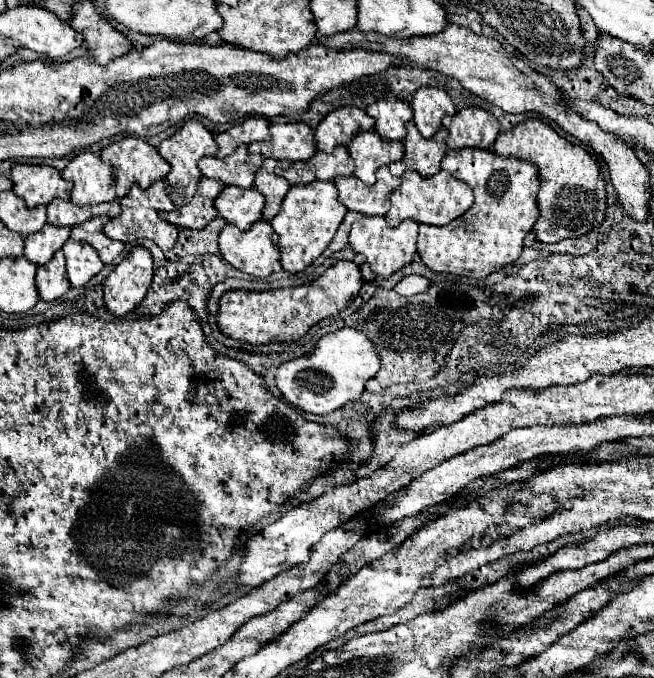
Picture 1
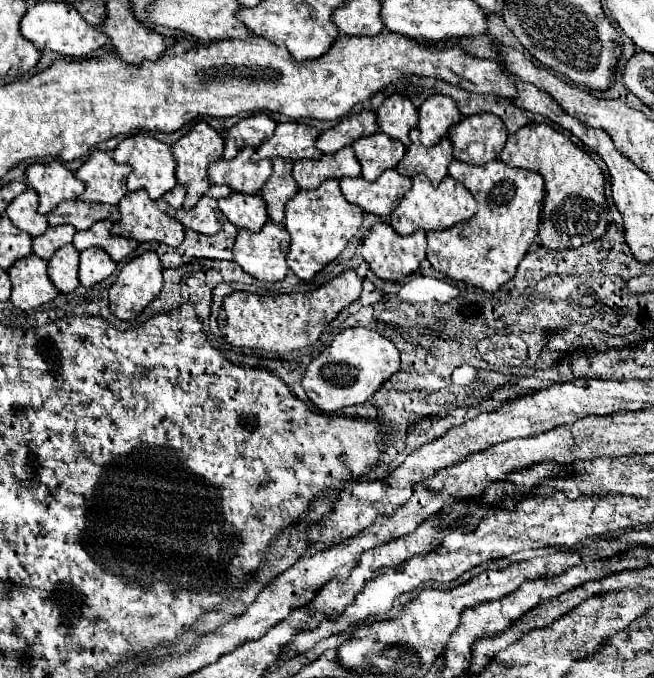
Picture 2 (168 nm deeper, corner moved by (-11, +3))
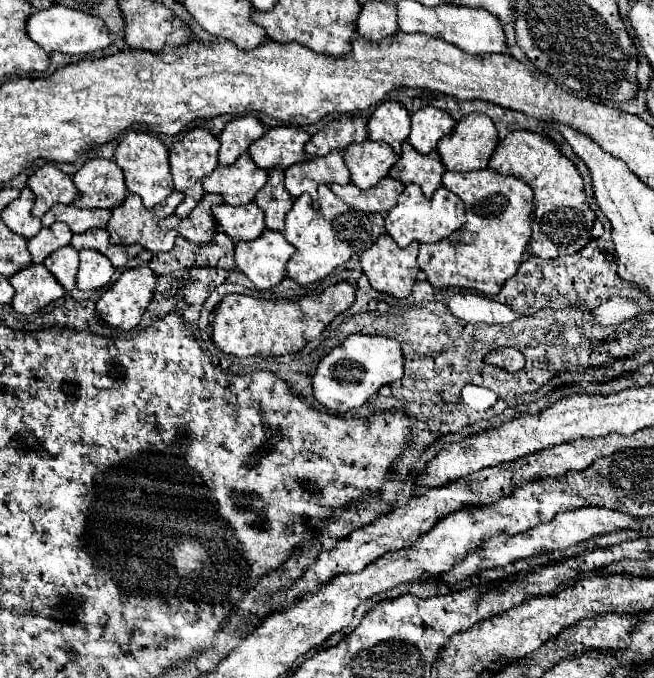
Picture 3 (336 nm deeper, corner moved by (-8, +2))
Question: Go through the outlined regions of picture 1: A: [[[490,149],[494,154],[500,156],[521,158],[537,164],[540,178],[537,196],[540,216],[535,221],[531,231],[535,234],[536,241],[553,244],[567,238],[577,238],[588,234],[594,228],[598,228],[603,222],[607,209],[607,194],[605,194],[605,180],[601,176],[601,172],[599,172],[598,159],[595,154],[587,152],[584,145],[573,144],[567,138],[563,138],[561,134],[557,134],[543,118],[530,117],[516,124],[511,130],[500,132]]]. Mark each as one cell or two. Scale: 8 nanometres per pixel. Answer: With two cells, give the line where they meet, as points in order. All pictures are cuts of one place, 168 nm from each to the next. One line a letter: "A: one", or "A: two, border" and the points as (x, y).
A: one

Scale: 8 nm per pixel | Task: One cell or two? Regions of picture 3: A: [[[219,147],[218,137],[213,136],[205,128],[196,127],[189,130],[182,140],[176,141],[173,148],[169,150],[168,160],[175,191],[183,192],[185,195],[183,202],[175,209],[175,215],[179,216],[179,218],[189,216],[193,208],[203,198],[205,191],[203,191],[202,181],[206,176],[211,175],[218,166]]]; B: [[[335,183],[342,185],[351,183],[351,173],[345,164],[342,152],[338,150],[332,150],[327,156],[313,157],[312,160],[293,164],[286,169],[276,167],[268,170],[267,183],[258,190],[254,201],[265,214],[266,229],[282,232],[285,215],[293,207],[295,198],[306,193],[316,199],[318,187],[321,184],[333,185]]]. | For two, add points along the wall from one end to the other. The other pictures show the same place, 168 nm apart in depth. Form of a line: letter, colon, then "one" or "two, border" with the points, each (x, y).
A: one
B: two, border (284, 169), (283, 184), (293, 199)

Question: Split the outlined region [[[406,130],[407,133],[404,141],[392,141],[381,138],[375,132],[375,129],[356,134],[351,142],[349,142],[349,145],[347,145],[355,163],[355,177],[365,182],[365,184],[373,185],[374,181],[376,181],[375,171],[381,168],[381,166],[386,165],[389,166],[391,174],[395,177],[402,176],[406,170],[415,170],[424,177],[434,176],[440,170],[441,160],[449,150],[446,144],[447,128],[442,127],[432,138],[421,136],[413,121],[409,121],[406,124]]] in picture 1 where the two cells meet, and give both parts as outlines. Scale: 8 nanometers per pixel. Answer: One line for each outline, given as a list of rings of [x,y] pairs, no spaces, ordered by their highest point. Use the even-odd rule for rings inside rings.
[[[413,121],[406,124],[406,138],[403,141],[405,153],[401,160],[389,164],[389,170],[395,177],[400,177],[406,170],[415,170],[421,176],[434,176],[440,170],[440,163],[449,147],[446,144],[448,130],[445,127],[432,138],[424,138],[417,131]]]
[[[375,129],[356,134],[347,148],[355,163],[355,177],[368,185],[376,181],[378,168],[401,160],[405,153],[403,141],[381,138]]]

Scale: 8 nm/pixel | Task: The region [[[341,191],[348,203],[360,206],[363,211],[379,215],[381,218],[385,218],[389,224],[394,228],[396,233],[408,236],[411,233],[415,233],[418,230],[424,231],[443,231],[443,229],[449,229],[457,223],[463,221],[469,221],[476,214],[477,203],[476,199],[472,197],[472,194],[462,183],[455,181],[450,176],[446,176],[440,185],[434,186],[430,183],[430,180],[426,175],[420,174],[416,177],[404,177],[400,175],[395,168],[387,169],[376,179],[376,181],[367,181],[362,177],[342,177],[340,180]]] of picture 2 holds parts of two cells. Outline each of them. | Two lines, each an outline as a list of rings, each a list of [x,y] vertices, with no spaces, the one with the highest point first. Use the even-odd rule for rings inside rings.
[[[395,168],[387,169],[376,179],[376,181],[367,181],[362,177],[342,177],[340,180],[341,191],[348,203],[360,206],[363,211],[379,215],[386,220],[396,209],[404,194],[411,189],[411,178],[400,175]]]
[[[426,175],[411,178],[411,189],[404,194],[400,203],[389,215],[387,221],[396,233],[408,236],[418,230],[443,231],[457,223],[469,221],[476,214],[476,199],[462,183],[446,176],[440,185],[434,186]]]

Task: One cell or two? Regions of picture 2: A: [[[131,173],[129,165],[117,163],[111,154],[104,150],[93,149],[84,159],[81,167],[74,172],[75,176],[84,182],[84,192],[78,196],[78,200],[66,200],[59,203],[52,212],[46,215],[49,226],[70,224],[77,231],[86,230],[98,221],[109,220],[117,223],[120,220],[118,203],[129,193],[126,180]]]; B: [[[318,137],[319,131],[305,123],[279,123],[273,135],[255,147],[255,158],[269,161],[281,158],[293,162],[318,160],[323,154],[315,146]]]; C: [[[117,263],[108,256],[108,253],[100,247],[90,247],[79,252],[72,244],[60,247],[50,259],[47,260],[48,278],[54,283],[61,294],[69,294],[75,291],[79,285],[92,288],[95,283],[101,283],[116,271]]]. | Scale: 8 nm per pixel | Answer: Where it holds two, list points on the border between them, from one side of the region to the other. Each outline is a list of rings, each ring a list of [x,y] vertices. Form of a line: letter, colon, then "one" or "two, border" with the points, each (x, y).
A: two, border (78, 200), (107, 203), (116, 206)
B: one
C: two, border (80, 252), (78, 256), (78, 280), (81, 283)

